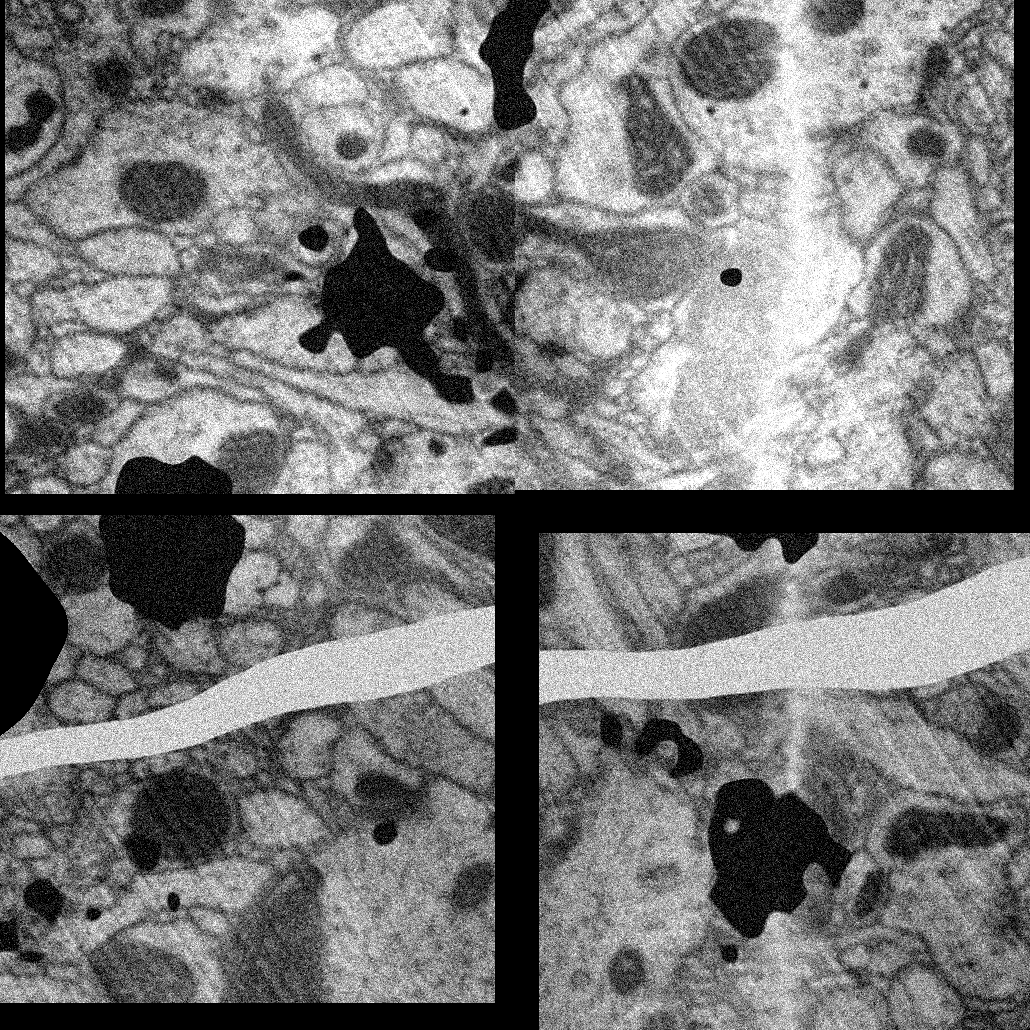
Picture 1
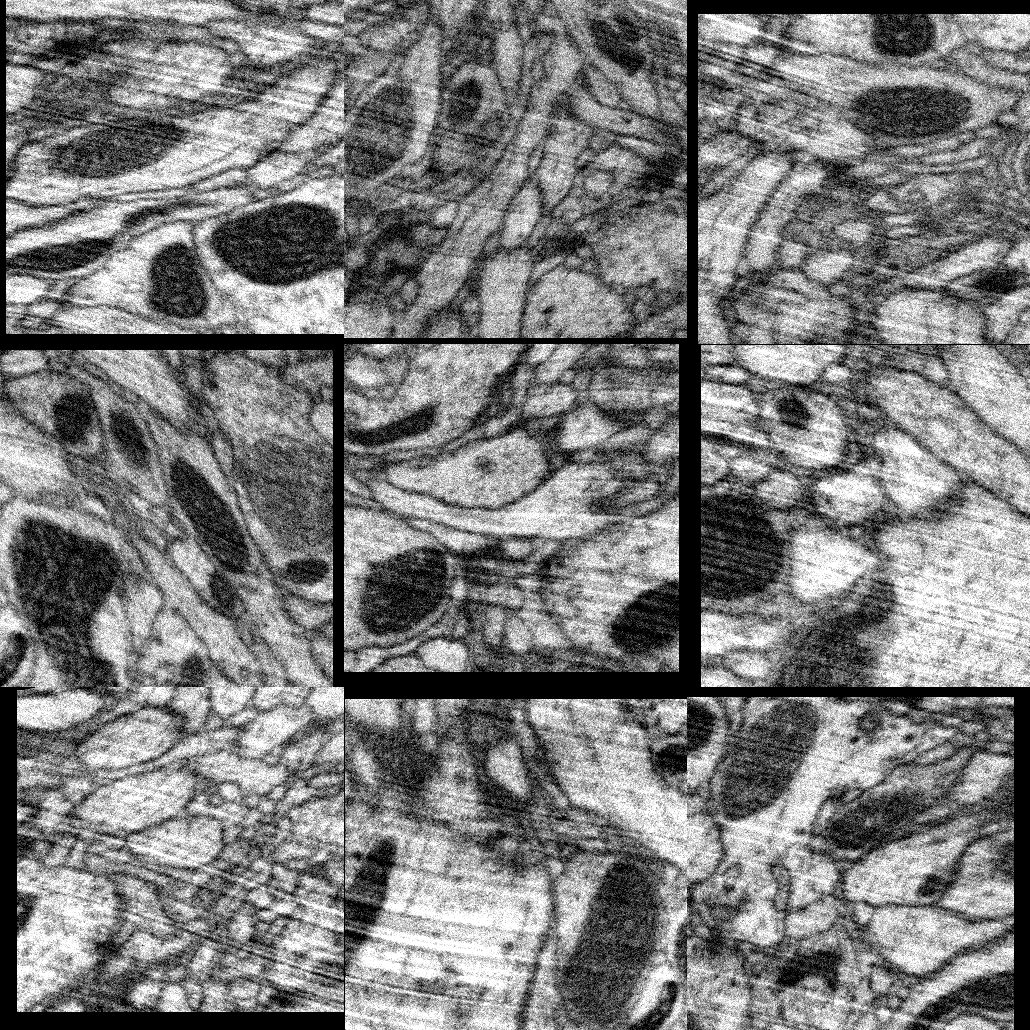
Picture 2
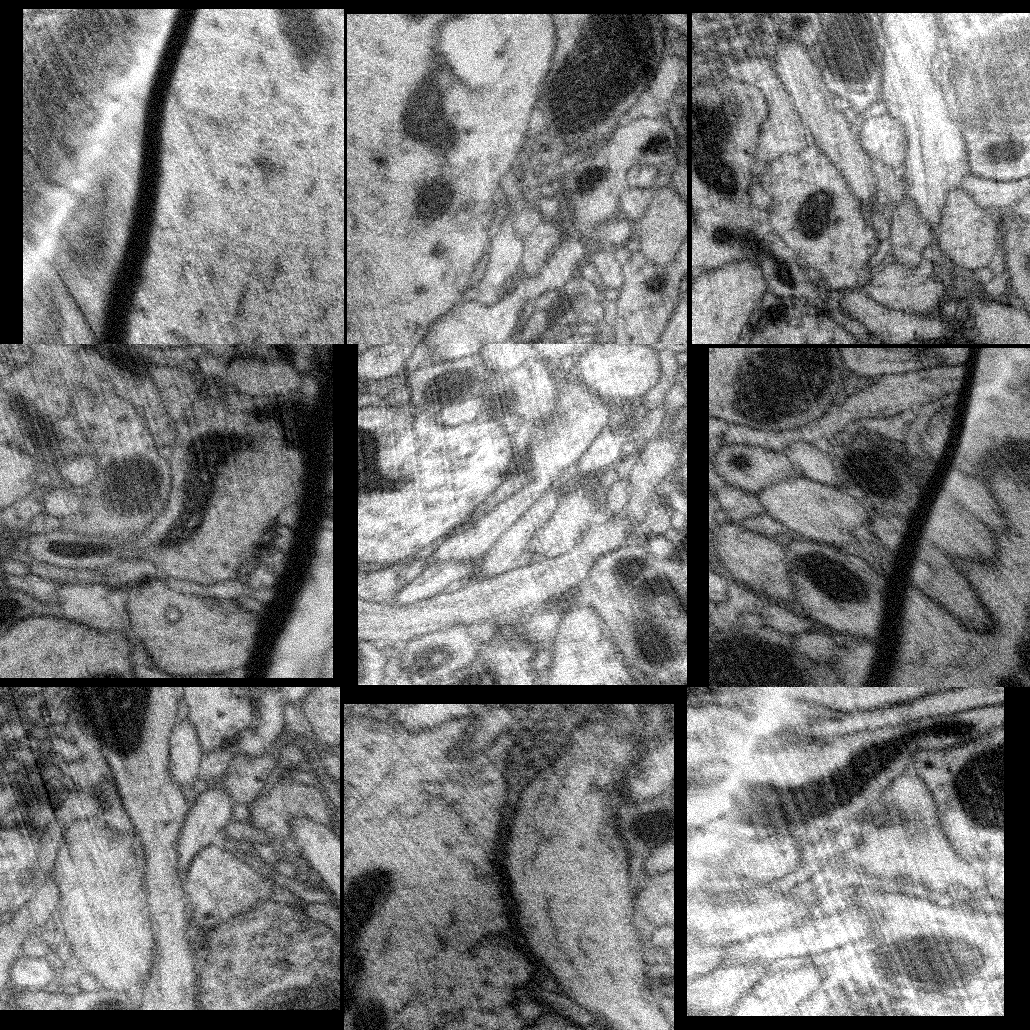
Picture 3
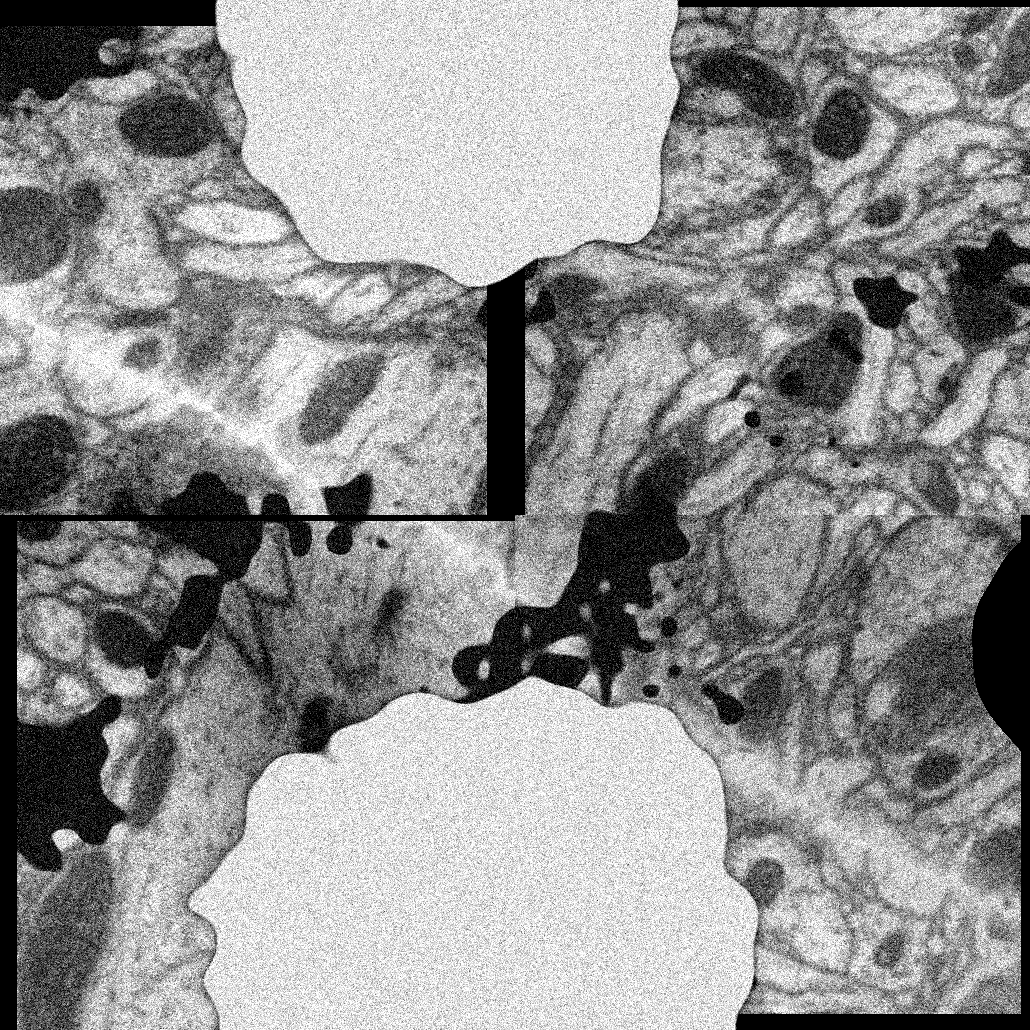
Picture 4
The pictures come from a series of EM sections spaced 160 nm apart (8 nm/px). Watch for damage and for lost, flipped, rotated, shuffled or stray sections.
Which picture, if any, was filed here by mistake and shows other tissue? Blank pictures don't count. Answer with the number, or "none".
none

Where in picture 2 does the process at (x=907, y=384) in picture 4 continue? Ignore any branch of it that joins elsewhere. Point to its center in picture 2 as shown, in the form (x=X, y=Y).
(x=523, y=214)

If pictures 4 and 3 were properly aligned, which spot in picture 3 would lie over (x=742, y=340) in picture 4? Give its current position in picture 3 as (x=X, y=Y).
(x=375, y=675)

